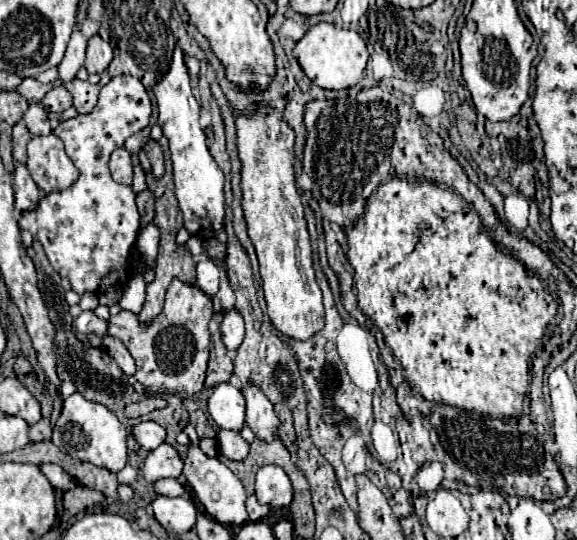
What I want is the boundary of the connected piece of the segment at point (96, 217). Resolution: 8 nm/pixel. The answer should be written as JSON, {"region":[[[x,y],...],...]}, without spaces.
{"region":[[[122,74],[114,76],[106,86],[102,86],[98,94],[96,106],[88,114],[78,114],[70,120],[64,120],[58,128],[52,132],[64,142],[68,156],[72,158],[74,166],[80,170],[80,178],[66,190],[46,194],[36,210],[24,212],[18,220],[22,230],[28,230],[44,248],[52,268],[62,276],[72,282],[72,288],[82,296],[84,292],[104,292],[108,286],[114,284],[124,284],[130,278],[128,272],[128,258],[132,244],[138,236],[140,230],[140,214],[136,208],[136,194],[132,192],[130,186],[118,184],[112,180],[110,170],[108,170],[108,158],[110,154],[124,144],[124,140],[142,128],[148,126],[152,114],[150,98],[146,94],[146,88],[142,82],[134,76]]]}

